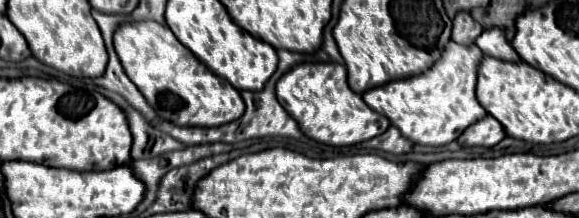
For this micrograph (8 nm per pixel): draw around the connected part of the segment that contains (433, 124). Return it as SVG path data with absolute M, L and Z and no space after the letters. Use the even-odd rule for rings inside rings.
M448 42L442 58L424 74L376 86L366 90L362 98L372 110L388 116L392 126L400 128L402 136L428 146L450 144L462 134L462 130L488 114L476 98L476 76L482 56L484 54L478 46Z

